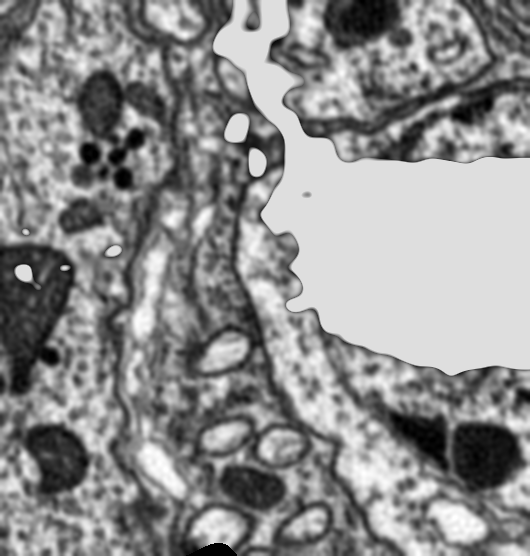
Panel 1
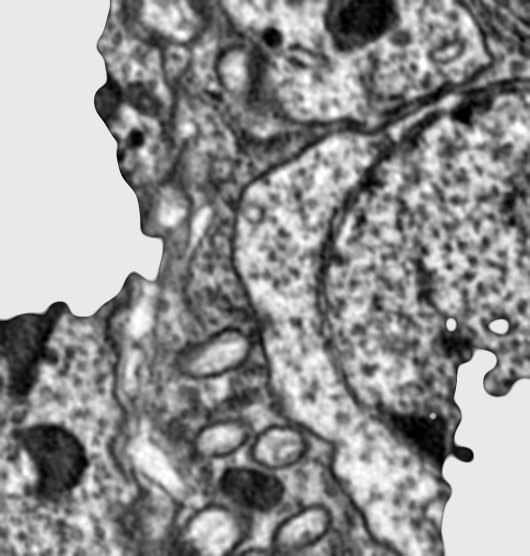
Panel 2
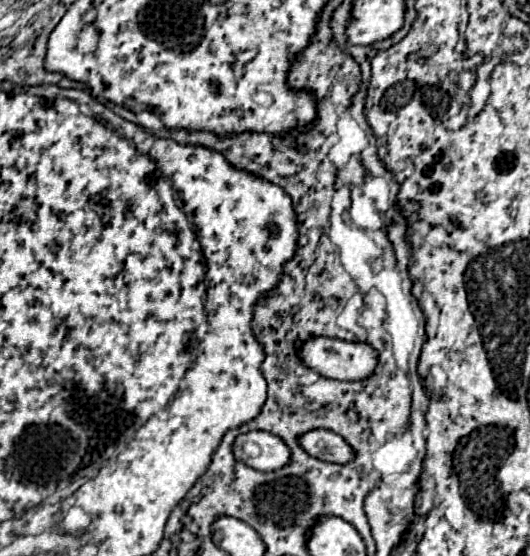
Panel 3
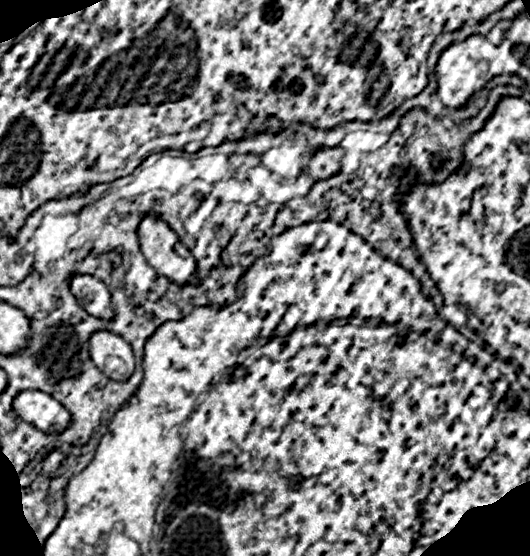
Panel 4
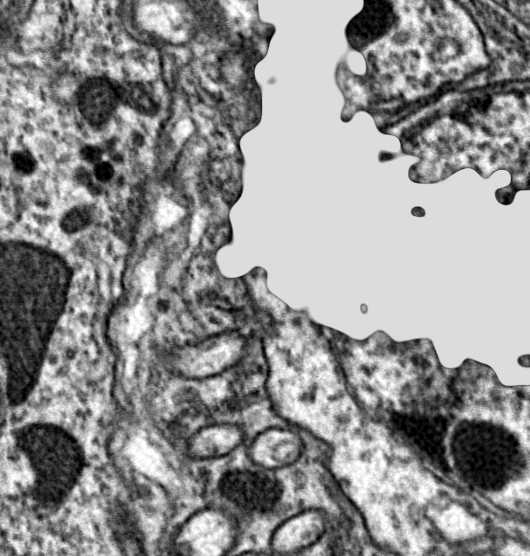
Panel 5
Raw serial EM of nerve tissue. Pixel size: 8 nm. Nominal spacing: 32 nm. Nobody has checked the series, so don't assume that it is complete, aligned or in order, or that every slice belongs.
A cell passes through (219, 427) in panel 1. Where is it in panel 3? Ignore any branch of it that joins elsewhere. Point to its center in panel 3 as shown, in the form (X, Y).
(323, 444)

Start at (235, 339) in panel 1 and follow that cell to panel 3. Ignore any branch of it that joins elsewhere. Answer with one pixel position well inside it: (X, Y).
(338, 360)

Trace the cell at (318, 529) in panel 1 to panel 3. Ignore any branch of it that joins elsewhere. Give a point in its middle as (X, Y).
(232, 537)

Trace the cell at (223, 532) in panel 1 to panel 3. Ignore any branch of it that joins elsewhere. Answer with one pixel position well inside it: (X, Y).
(332, 541)

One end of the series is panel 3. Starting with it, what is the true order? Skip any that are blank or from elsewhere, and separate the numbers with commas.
3, 4, 5, 2, 1

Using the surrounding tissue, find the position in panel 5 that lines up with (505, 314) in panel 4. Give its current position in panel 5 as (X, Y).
(397, 74)

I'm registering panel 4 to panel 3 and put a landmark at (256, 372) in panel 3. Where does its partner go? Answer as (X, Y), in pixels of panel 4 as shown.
(183, 324)

